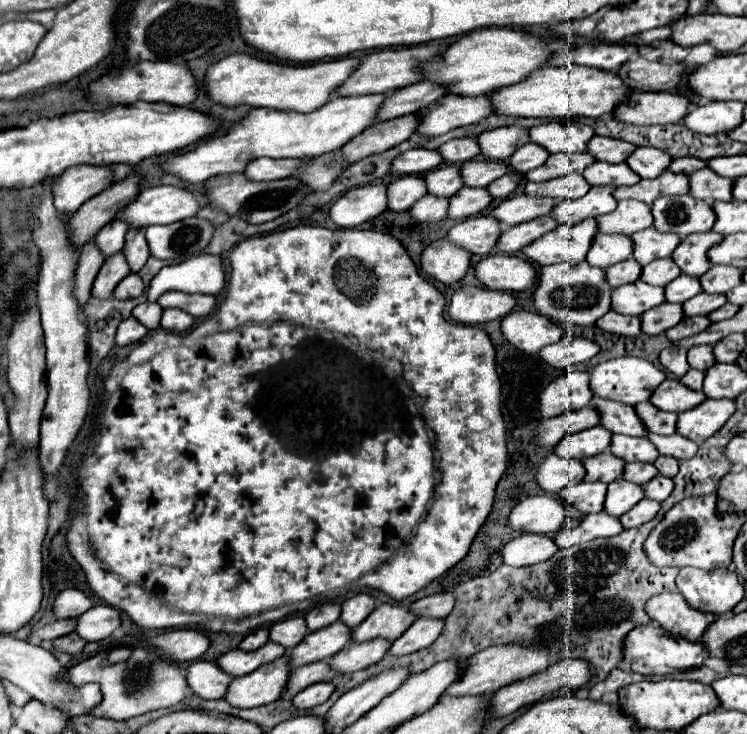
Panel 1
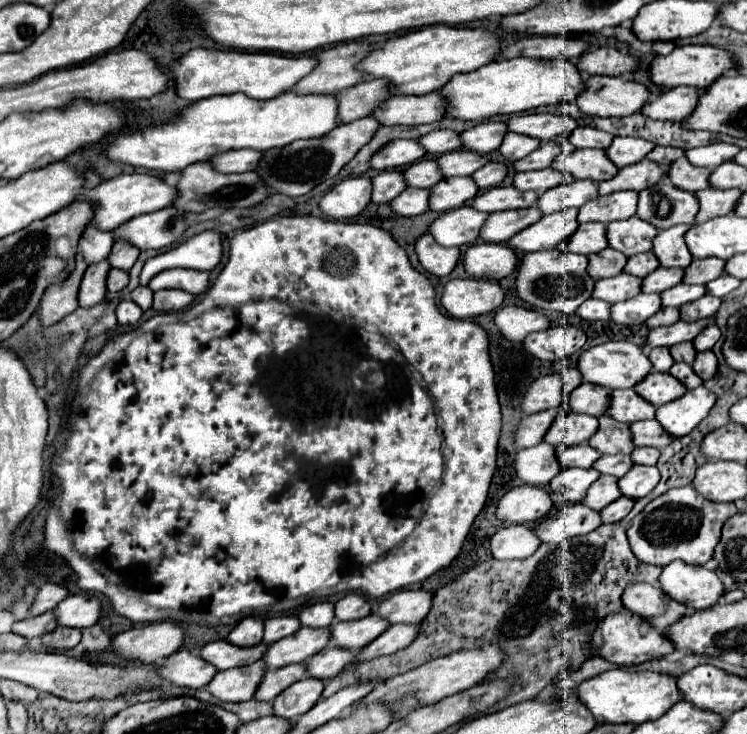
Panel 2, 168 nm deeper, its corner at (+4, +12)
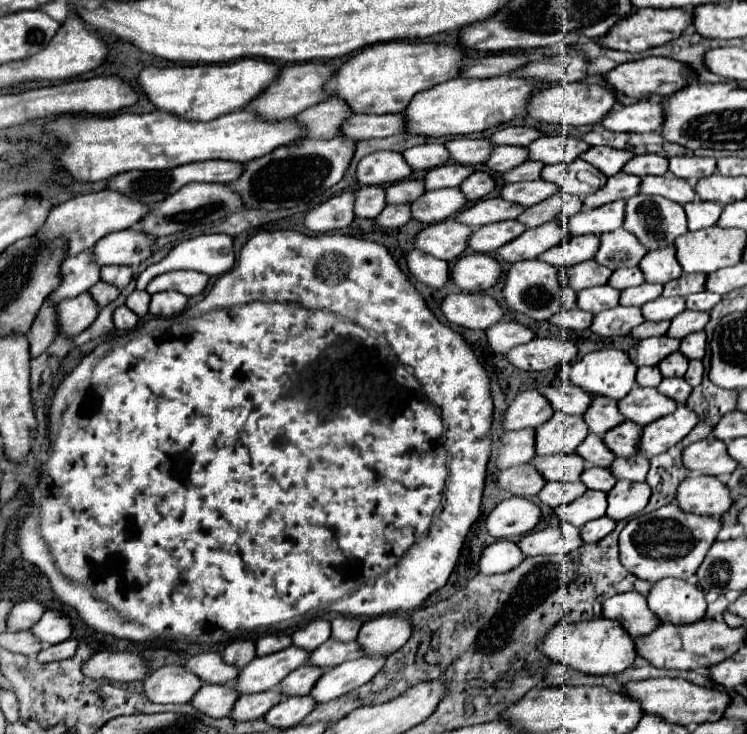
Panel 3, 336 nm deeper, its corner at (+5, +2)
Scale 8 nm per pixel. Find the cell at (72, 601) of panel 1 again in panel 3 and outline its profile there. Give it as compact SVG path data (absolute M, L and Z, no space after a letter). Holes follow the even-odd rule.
M37 600L17 602L9 614L7 628L9 630L29 630L33 624L39 622L43 612L45 612L45 606Z

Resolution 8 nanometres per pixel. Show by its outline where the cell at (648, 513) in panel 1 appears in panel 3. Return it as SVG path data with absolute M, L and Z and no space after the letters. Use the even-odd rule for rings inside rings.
M607 516L597 518L597 520L593 520L593 522L587 522L587 524L581 528L581 538L583 538L585 544L597 542L597 540L605 538L607 534L611 534L611 532L615 530L615 526L617 526L617 520L613 520L613 518L607 518Z

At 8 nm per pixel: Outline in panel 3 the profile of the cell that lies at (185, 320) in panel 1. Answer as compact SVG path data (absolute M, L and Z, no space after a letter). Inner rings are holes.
M159 292L153 294L149 312L155 316L173 316L187 306L187 296L181 292Z

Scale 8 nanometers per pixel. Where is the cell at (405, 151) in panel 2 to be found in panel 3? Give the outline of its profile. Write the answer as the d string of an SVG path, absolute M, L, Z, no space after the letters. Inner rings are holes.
M373 152L365 156L357 166L359 184L393 184L411 176L411 166L399 152Z

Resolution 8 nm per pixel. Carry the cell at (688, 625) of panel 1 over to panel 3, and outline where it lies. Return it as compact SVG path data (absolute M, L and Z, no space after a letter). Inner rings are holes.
M623 592L605 600L603 616L621 622L633 638L647 636L661 624L659 616L649 610L647 598L639 592Z

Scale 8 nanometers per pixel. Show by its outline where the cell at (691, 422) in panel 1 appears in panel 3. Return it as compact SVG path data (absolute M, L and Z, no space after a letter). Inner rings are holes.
M687 404L679 406L673 414L663 416L643 428L641 442L639 442L641 454L655 456L655 454L661 454L661 452L673 448L697 426L697 422L699 422L699 418L697 418L695 410L691 410Z

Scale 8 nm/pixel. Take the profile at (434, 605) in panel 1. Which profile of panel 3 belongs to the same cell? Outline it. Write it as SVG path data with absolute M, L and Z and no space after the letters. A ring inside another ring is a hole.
M383 614L367 620L361 626L357 642L361 644L367 656L379 656L399 650L409 640L411 634L413 626L409 622L409 616Z

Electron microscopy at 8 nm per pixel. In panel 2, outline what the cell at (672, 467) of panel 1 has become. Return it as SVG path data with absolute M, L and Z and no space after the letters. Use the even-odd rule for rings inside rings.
M634 448L634 452L630 454L630 458L634 460L634 464L644 464L644 466L654 466L658 462L658 448Z

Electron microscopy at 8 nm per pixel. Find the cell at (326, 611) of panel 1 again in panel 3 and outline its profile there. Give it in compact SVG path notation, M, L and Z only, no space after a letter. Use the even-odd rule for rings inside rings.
M321 618L297 628L291 634L293 644L297 644L299 648L305 648L309 652L319 648L329 636L331 636L331 622L329 620L321 620Z

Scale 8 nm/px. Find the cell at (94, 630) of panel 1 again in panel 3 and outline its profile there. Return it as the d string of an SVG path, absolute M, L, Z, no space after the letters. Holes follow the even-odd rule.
M45 610L43 618L31 628L31 632L47 644L59 644L71 638L73 632L73 624L71 618L63 612L57 610Z

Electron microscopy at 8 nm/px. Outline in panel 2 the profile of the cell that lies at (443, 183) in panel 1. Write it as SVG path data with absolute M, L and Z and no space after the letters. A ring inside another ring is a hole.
M420 160L404 170L404 180L414 188L432 188L442 180L436 160Z

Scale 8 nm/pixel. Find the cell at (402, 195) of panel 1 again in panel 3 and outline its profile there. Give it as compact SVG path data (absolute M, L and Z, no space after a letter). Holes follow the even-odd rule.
M363 186L357 190L357 202L355 202L355 216L357 218L377 218L385 206L387 206L385 188Z

